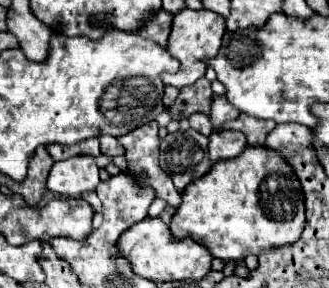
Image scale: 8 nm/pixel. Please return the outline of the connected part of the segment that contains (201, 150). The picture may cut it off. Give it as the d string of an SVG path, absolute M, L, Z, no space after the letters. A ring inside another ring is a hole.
M185 130L167 134L161 142L159 166L171 176L175 188L181 192L187 184L201 178L211 170L211 160L207 158L207 136Z

